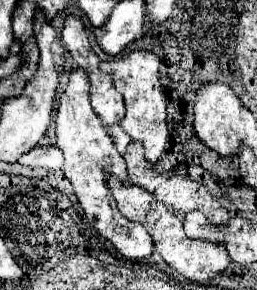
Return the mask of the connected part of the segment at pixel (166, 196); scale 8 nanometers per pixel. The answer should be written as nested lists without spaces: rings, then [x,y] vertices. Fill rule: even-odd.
[[[133,141],[133,143],[127,147],[127,151],[123,153],[123,159],[125,159],[125,163],[127,163],[129,181],[135,183],[135,185],[139,185],[139,187],[143,187],[143,189],[147,189],[147,191],[151,191],[155,197],[159,197],[159,201],[171,205],[173,211],[177,211],[177,213],[187,213],[187,211],[191,211],[191,209],[203,209],[203,213],[207,213],[207,217],[209,217],[211,223],[215,223],[215,225],[219,225],[219,223],[223,223],[223,221],[229,221],[229,217],[231,217],[229,211],[227,211],[219,201],[215,201],[213,193],[209,191],[209,187],[207,187],[205,183],[195,181],[195,179],[191,179],[189,175],[181,175],[181,173],[177,173],[177,171],[173,171],[173,173],[157,173],[157,171],[153,171],[153,167],[145,161],[143,145],[141,145],[139,141]]]

